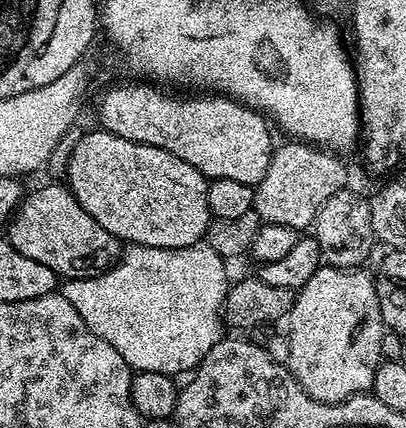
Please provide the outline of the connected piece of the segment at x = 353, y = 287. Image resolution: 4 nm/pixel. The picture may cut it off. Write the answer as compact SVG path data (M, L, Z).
M322 266L307 278L307 282L296 289L293 308L290 309L287 323L289 337L290 372L307 395L324 404L338 404L348 396L368 393L373 386L375 370L383 359L381 353L381 332L386 331L379 310L377 285L374 277L361 268L330 268Z

